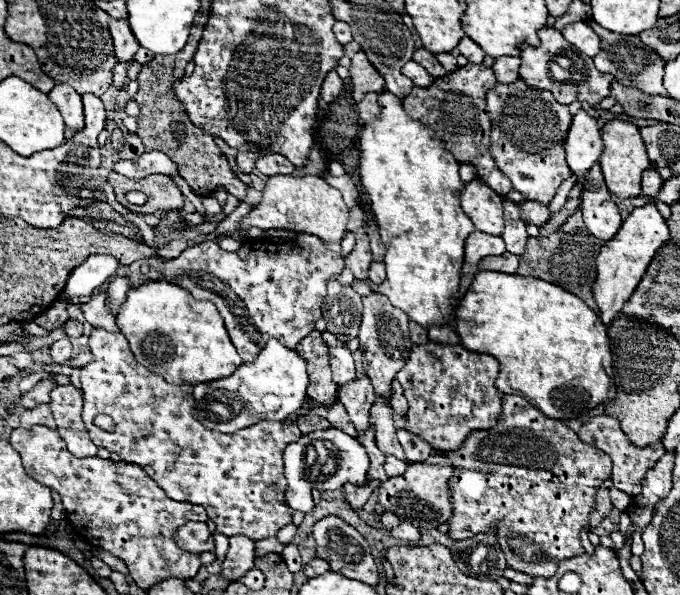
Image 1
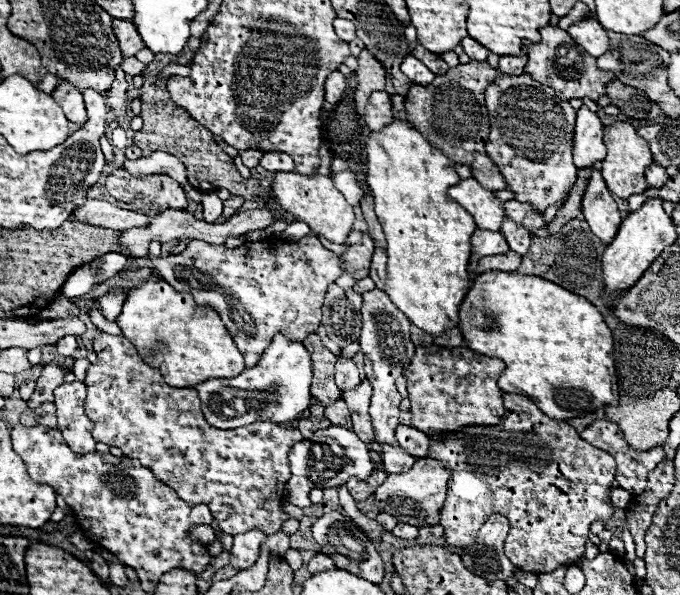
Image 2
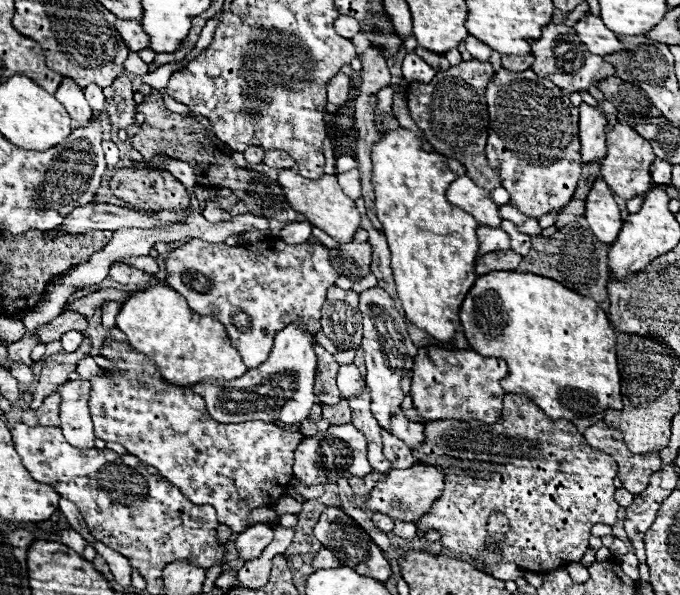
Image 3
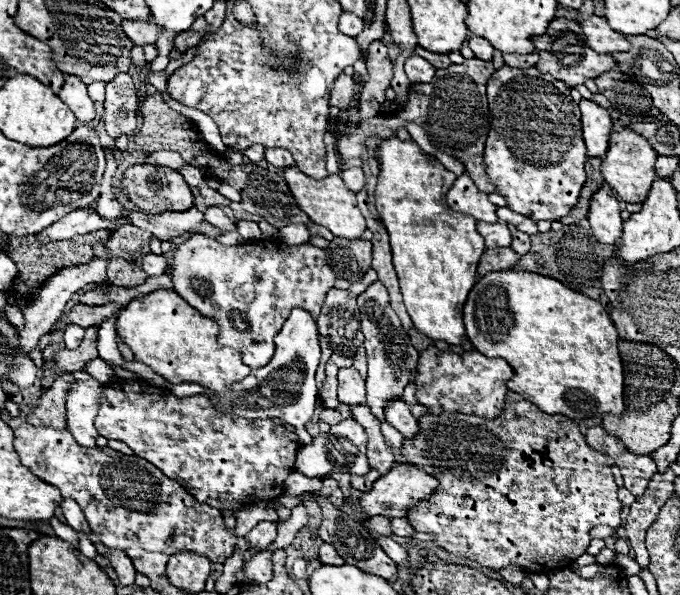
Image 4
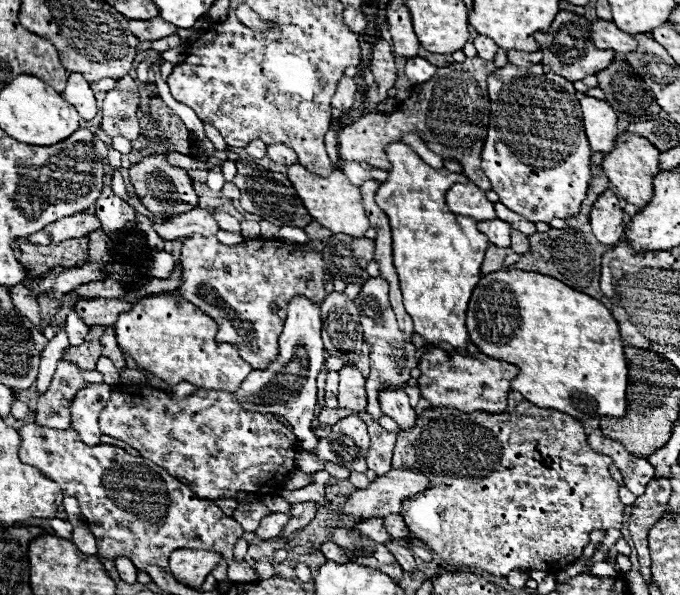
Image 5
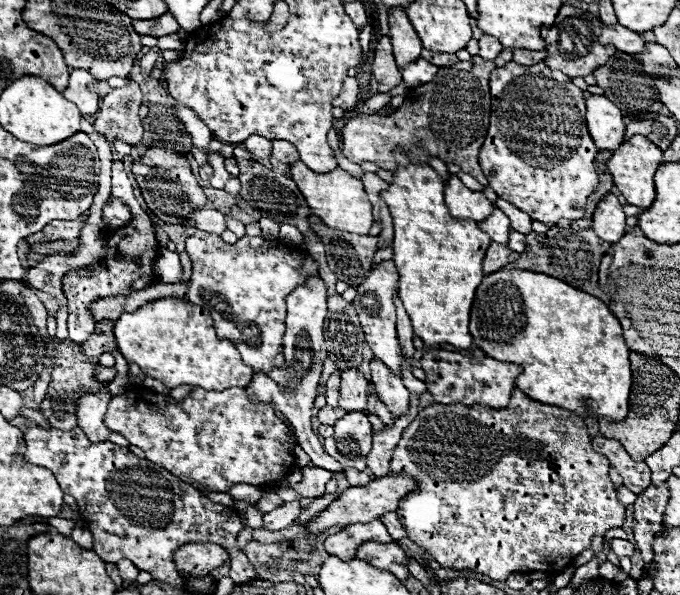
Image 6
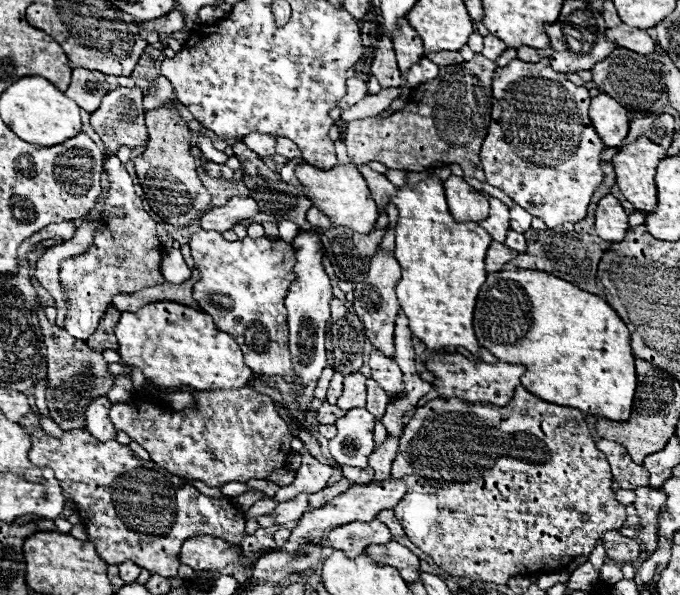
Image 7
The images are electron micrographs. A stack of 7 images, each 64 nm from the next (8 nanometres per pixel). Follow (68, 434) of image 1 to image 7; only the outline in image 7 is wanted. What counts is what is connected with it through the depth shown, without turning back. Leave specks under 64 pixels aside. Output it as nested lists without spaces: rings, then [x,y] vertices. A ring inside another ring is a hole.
[[[106,396],[96,398],[92,404],[88,404],[88,410],[86,410],[86,430],[94,438],[100,438],[100,440],[114,440],[116,438],[118,430],[112,428],[112,422],[108,418],[110,408],[112,408],[112,402]]]

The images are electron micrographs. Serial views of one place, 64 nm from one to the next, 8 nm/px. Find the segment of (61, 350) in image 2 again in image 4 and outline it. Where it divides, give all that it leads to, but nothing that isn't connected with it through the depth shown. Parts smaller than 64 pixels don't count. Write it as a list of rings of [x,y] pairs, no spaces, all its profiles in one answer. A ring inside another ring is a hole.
[[[68,324],[68,326],[66,326],[66,330],[64,330],[66,348],[74,350],[76,346],[80,346],[82,338],[84,338],[84,328],[80,328],[80,326],[76,326],[76,324]]]

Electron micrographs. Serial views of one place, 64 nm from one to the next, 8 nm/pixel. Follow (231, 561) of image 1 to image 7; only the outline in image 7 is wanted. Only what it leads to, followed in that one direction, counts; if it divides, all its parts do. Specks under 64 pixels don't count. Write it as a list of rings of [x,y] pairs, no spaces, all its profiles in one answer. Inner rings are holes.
[[[302,492],[298,494],[294,500],[282,502],[272,510],[272,516],[276,518],[276,524],[286,524],[286,522],[294,522],[298,520],[306,510],[308,510],[308,494]]]

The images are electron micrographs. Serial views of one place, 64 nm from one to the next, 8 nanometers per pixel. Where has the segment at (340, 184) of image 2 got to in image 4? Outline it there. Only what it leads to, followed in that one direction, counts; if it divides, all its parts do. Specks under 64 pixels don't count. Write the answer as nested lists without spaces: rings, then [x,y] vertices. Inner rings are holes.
[[[348,168],[348,170],[342,170],[340,176],[344,178],[346,186],[350,186],[352,192],[360,192],[366,184],[366,174],[362,172],[362,168]]]

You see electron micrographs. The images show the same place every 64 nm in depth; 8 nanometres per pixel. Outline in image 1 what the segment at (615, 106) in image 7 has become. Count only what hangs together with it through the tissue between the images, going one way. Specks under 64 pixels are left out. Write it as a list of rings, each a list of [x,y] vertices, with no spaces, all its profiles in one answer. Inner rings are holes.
[[[578,110],[574,114],[570,134],[566,138],[566,158],[568,166],[574,170],[578,178],[582,178],[592,164],[596,164],[602,156],[604,144],[596,118],[588,116],[586,110]]]

